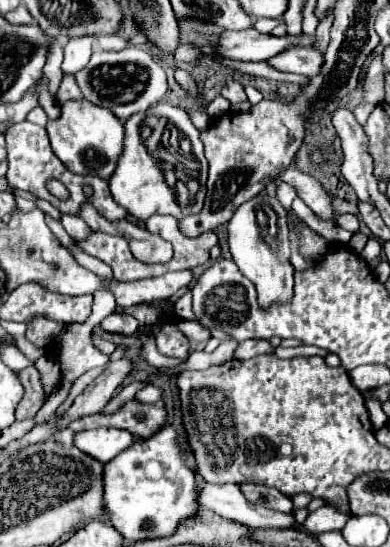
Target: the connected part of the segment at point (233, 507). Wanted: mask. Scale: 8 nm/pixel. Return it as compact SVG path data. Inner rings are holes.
M200 482L202 494L200 502L214 510L218 516L242 524L246 528L294 528L298 526L294 514L282 514L276 510L268 510L260 504L248 502L242 490L236 484L206 484Z

